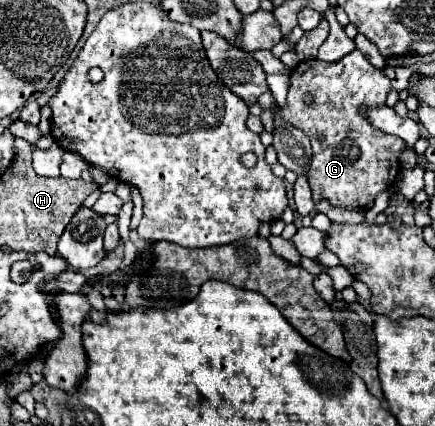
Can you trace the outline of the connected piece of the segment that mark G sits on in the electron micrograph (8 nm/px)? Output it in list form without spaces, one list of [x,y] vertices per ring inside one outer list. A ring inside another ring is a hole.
[[[353,50],[335,64],[305,60],[291,72],[287,102],[277,114],[281,120],[303,130],[313,142],[313,160],[307,180],[315,204],[327,200],[331,206],[341,208],[371,208],[375,196],[393,186],[401,170],[397,154],[401,154],[405,142],[373,128],[359,114],[361,106],[383,106],[389,92],[389,78],[373,68],[359,50]],[[307,94],[313,98],[309,106],[305,102]],[[317,134],[323,134],[325,140],[317,140]]]

